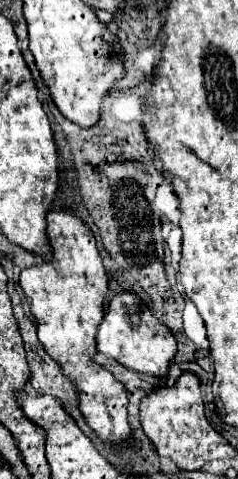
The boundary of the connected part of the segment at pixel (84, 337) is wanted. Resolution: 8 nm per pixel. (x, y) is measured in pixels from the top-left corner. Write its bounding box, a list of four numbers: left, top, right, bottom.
[19,212,133,452]

